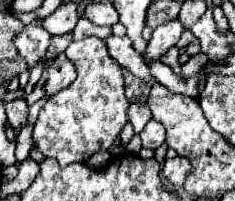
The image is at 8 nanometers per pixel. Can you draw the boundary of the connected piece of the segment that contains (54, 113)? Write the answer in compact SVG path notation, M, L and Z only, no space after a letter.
M90 36L72 42L64 54L76 66L77 78L70 88L54 94L54 98L48 98L32 134L36 148L44 156L56 158L62 168L74 162L86 162L92 154L108 150L126 126L130 108L130 102L124 96L126 86L122 68L108 56L106 44L100 38Z

